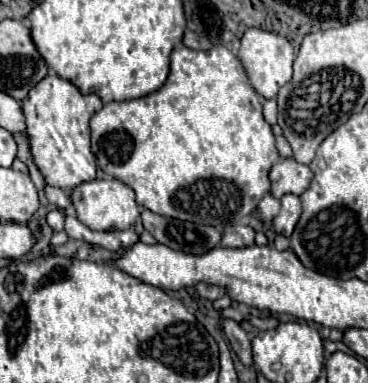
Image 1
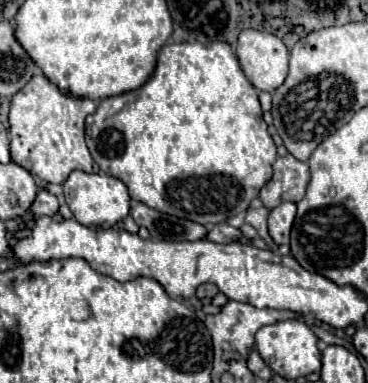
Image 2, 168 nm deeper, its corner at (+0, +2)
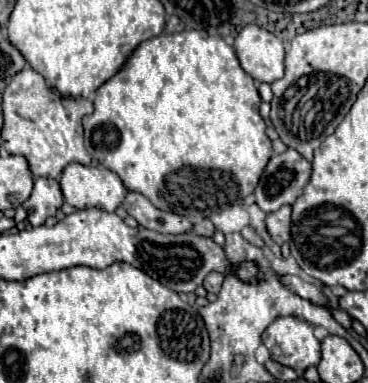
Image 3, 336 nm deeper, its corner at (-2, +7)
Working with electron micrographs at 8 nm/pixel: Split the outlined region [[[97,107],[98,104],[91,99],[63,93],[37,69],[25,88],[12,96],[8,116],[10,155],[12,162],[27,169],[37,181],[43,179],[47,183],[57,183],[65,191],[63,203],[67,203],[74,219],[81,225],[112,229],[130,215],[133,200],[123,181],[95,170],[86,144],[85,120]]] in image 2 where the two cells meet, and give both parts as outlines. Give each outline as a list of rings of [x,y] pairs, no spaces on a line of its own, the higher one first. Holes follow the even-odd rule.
[[[37,69],[25,88],[12,96],[8,116],[12,162],[27,169],[37,181],[43,179],[47,183],[57,183],[57,186],[65,183],[73,171],[95,171],[86,144],[85,120],[97,107],[98,104],[91,99],[63,93]]]
[[[99,170],[90,173],[73,171],[65,183],[60,186],[60,189],[65,191],[65,199],[62,197],[62,201],[67,203],[73,212],[74,219],[89,228],[116,228],[120,221],[130,215],[130,206],[133,200],[130,198],[125,183],[117,177],[109,176]]]

